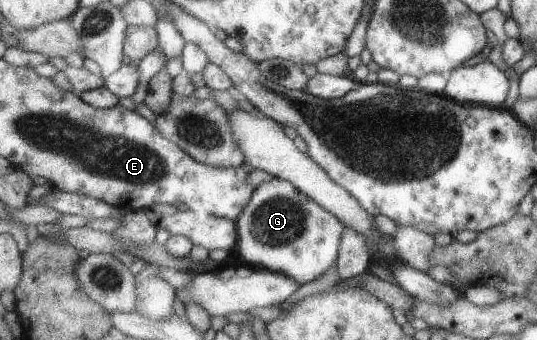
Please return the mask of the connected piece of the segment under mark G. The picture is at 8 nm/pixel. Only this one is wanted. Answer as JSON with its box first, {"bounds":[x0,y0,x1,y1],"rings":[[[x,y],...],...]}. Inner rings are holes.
{"bounds":[234,177,344,285],"rings":[[[272,177],[261,182],[252,189],[248,202],[234,222],[237,232],[234,249],[251,267],[259,265],[282,273],[301,285],[336,265],[344,225],[290,181]]]}

